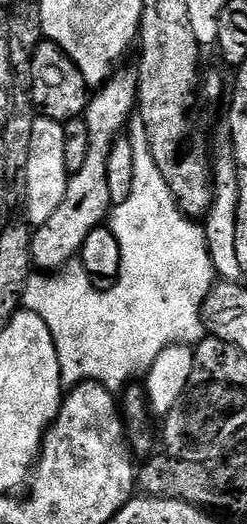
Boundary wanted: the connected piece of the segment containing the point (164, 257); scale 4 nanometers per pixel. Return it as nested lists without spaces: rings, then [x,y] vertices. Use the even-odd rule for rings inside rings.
[[[139,112],[129,116],[125,137],[132,152],[133,178],[129,195],[123,201],[116,202],[109,213],[109,228],[121,250],[121,267],[110,286],[111,291],[98,291],[79,259],[66,263],[54,273],[33,273],[23,288],[20,304],[22,308],[39,315],[49,327],[57,349],[62,381],[67,387],[77,386],[83,381],[97,381],[111,392],[120,392],[130,384],[130,377],[151,369],[153,360],[165,347],[195,345],[207,333],[202,308],[217,281],[217,274],[209,255],[203,225],[180,212],[169,185],[155,163],[145,121]]]

